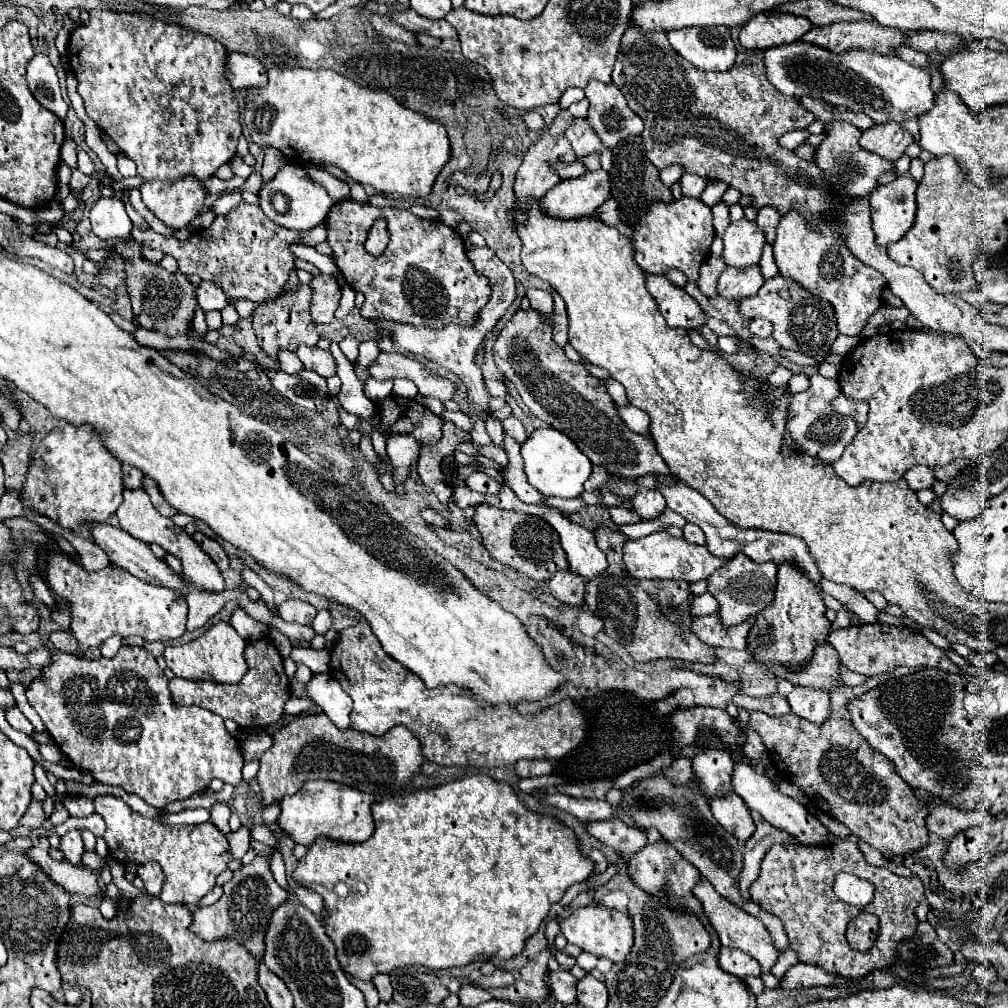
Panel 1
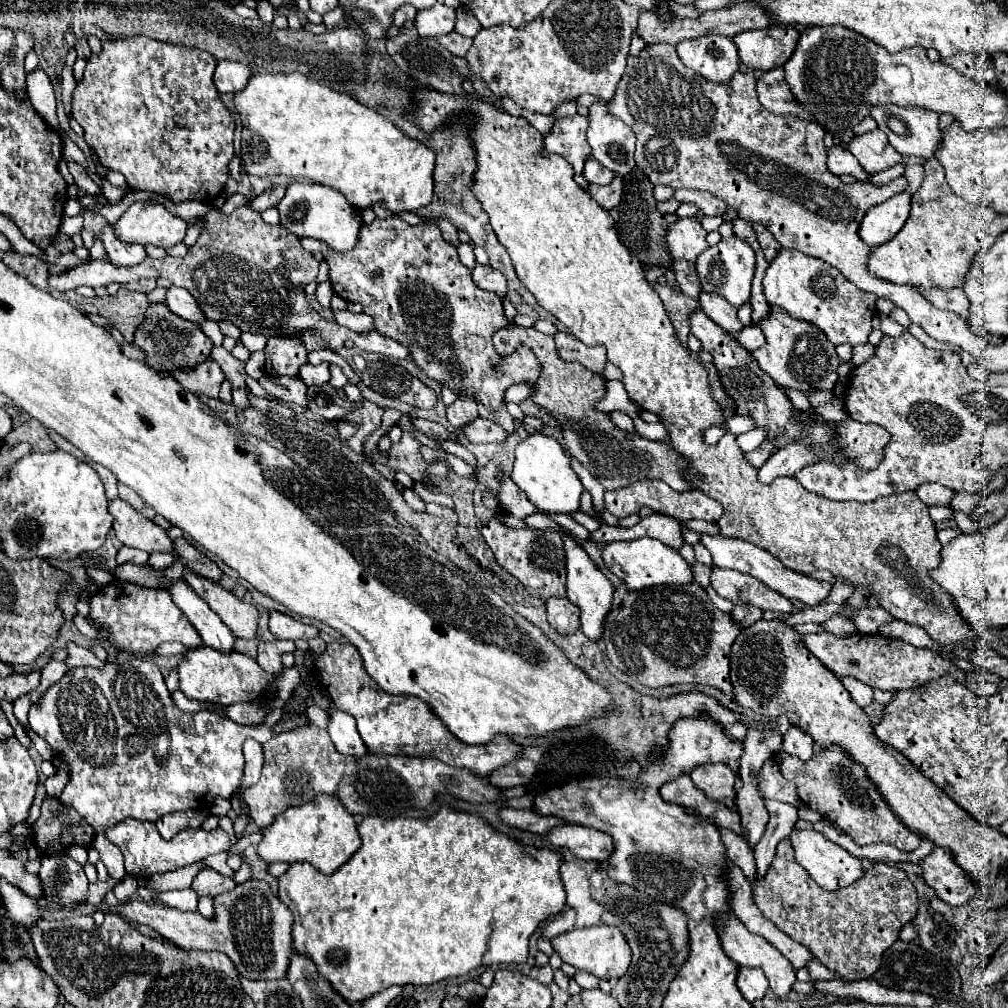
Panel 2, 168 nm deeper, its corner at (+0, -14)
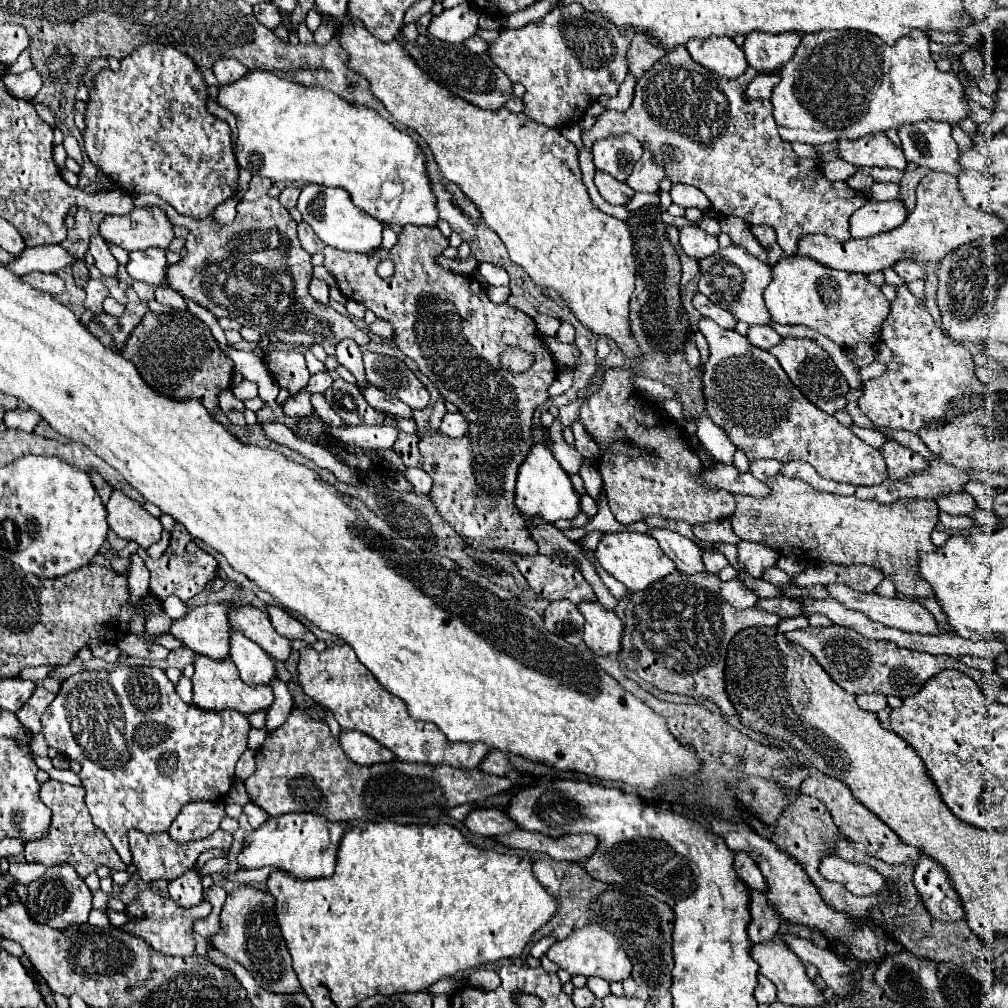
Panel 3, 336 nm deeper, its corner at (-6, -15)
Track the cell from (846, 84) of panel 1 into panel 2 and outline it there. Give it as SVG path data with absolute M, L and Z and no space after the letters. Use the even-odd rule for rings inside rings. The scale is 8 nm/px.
M889 103L883 107L871 107L871 117L877 121L877 129L889 137L889 143L901 155L931 159L941 141L941 129L937 127L939 115L935 115L935 111L923 111L923 107L895 107L893 103Z

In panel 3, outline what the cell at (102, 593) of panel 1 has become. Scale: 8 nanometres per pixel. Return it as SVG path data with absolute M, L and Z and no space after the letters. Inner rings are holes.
M203 604L187 610L183 620L175 620L171 636L179 638L197 654L213 660L229 658L229 622L231 608L227 604Z

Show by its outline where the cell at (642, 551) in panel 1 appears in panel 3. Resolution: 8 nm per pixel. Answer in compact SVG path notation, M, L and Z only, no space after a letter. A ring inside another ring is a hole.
M617 532L617 534L603 534L595 548L597 562L619 582L623 582L631 592L645 590L649 584L665 578L669 572L675 572L675 564L663 554L657 540L649 534L637 534L637 532Z

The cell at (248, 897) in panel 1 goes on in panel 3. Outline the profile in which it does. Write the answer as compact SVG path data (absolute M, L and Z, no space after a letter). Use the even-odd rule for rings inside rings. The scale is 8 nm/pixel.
M239 886L233 890L223 904L221 930L213 936L213 944L219 952L247 968L261 988L273 994L301 992L301 984L291 968L291 956L275 918L275 898L269 892L251 886Z

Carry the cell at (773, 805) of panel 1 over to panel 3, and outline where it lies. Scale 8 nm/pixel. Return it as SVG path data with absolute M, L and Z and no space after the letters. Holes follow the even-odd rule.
M839 856L823 858L819 872L827 880L843 884L855 896L871 896L871 894L883 892L887 886L885 876L879 874L877 870L873 870L871 866L853 864L853 862L839 858Z

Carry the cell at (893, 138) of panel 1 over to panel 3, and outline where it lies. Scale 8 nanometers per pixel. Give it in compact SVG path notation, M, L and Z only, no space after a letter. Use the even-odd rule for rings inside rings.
M885 134L863 136L857 140L839 140L837 154L857 166L881 166L905 170L907 160L901 148L897 148Z

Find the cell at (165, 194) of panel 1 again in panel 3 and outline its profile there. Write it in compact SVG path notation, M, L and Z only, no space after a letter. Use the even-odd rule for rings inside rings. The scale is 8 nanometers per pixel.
M135 208L125 216L105 216L99 224L105 242L125 248L127 252L149 246L167 248L173 240L173 224L161 208Z

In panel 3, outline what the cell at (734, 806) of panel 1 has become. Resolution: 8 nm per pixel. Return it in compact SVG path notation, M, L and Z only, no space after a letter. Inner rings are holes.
M737 852L733 866L735 866L735 872L739 874L739 878L741 878L751 890L759 890L759 892L765 892L765 890L767 890L765 878L763 878L761 870L757 868L757 864L749 858L749 854Z

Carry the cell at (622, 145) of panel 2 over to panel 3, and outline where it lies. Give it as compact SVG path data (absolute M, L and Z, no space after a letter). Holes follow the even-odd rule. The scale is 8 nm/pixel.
M629 134L619 138L611 136L611 138L597 140L591 152L593 152L595 170L611 174L615 180L621 180L621 182L629 178L635 162L643 154L641 144L637 144L637 140Z

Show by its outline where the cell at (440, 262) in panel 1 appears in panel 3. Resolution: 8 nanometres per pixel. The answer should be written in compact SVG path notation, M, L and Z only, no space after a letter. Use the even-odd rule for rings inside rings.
M299 222L299 242L309 254L323 254L325 268L335 276L339 290L355 302L367 306L377 318L385 318L395 328L395 344L397 348L409 356L427 376L439 394L455 404L459 412L469 420L469 432L461 438L449 436L423 436L419 440L419 450L423 456L423 470L433 478L433 488L429 492L429 500L437 508L439 516L443 516L461 536L463 540L477 550L499 550L513 554L537 554L537 542L531 538L525 528L525 520L517 516L517 508L513 504L515 498L515 478L517 470L527 458L533 446L533 412L537 406L549 400L549 386L557 378L559 368L543 342L543 336L537 332L533 318L523 314L521 310L511 308L509 304L493 304L483 292L481 284L463 274L455 274L437 264L437 256L449 246L449 240L437 230L427 226L405 226L399 234L399 242L393 250L375 250L371 254L349 254L345 250L335 250L323 244L317 234L305 224ZM381 260L391 260L395 264L395 272L389 278L381 278L377 274L377 264ZM507 348L521 348L529 352L535 362L525 372L509 372L501 364L501 354Z

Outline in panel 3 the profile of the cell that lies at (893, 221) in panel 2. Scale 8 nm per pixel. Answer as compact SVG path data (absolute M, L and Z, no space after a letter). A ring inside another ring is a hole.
M867 200L853 216L849 218L851 238L869 238L881 232L889 232L901 226L907 218L907 208L899 200L875 202Z

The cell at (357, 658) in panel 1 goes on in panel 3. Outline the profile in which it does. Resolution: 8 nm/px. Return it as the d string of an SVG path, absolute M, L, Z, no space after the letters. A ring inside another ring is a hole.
M347 644L331 646L323 652L303 648L299 654L299 684L303 692L317 704L329 708L341 728L359 730L375 738L383 746L391 748L391 752L401 762L423 762L433 766L449 764L453 768L471 770L477 768L489 752L489 746L481 742L451 742L435 724L413 720L403 700L383 690L375 676L357 660L353 648Z

